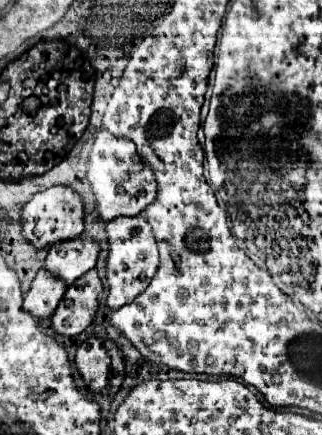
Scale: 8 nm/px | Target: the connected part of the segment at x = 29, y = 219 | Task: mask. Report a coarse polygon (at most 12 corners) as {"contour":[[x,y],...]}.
{"contour":[[52,186],[24,204],[20,226],[36,250],[84,230],[82,200]]}

